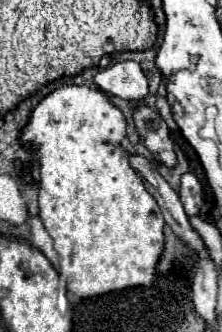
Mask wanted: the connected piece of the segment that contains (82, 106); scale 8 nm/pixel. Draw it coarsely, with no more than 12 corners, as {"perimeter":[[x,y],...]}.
{"perimeter":[[99,88],[37,104],[39,218],[77,298],[155,282],[163,214]]}

